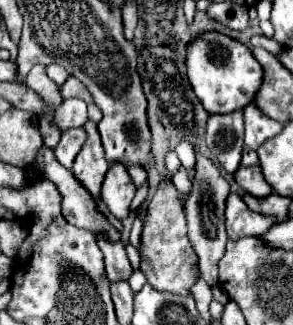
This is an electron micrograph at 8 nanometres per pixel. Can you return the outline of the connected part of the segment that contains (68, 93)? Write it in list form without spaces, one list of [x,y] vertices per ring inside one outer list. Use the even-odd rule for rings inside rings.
[[[68,77],[66,83],[60,87],[60,95],[62,99],[68,99],[68,97],[78,97],[86,103],[92,103],[92,95],[88,93],[88,89],[84,87],[84,83],[76,81],[76,77]]]

